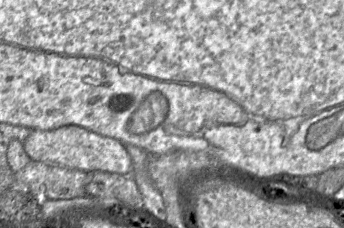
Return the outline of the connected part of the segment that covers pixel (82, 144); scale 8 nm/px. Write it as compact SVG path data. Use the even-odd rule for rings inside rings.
M68 125L52 130L33 130L23 142L23 146L31 161L58 164L84 172L104 171L121 175L132 173L132 160L122 142L79 126Z

